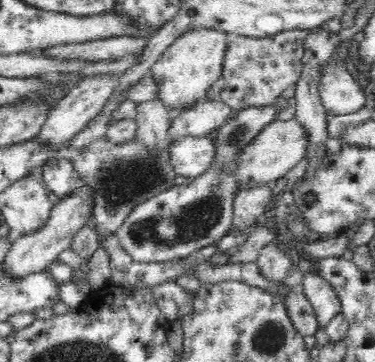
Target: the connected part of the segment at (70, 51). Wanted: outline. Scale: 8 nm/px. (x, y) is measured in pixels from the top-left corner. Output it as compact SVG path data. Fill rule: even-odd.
M109 38L83 44L60 44L41 51L43 57L59 60L113 60L127 53L138 53L145 48L148 39Z

